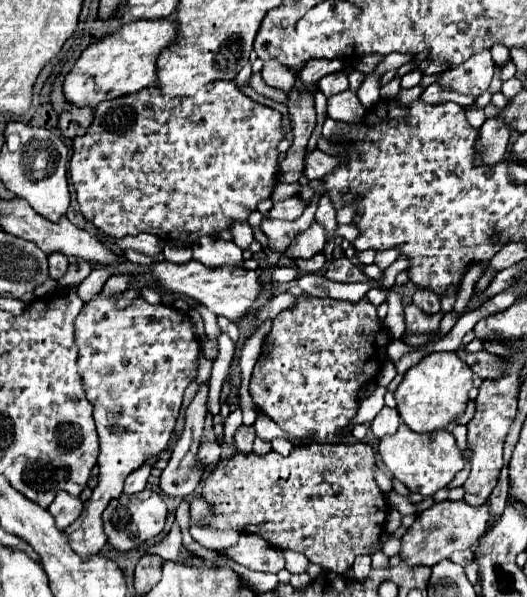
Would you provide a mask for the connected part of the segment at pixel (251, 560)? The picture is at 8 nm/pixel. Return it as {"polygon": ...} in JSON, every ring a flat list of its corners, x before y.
{"polygon":[[242,533,238,543,230,547,226,555,232,557,236,563,254,571,278,573,284,567,284,559,280,551,274,549,266,539,260,539,258,535]]}

